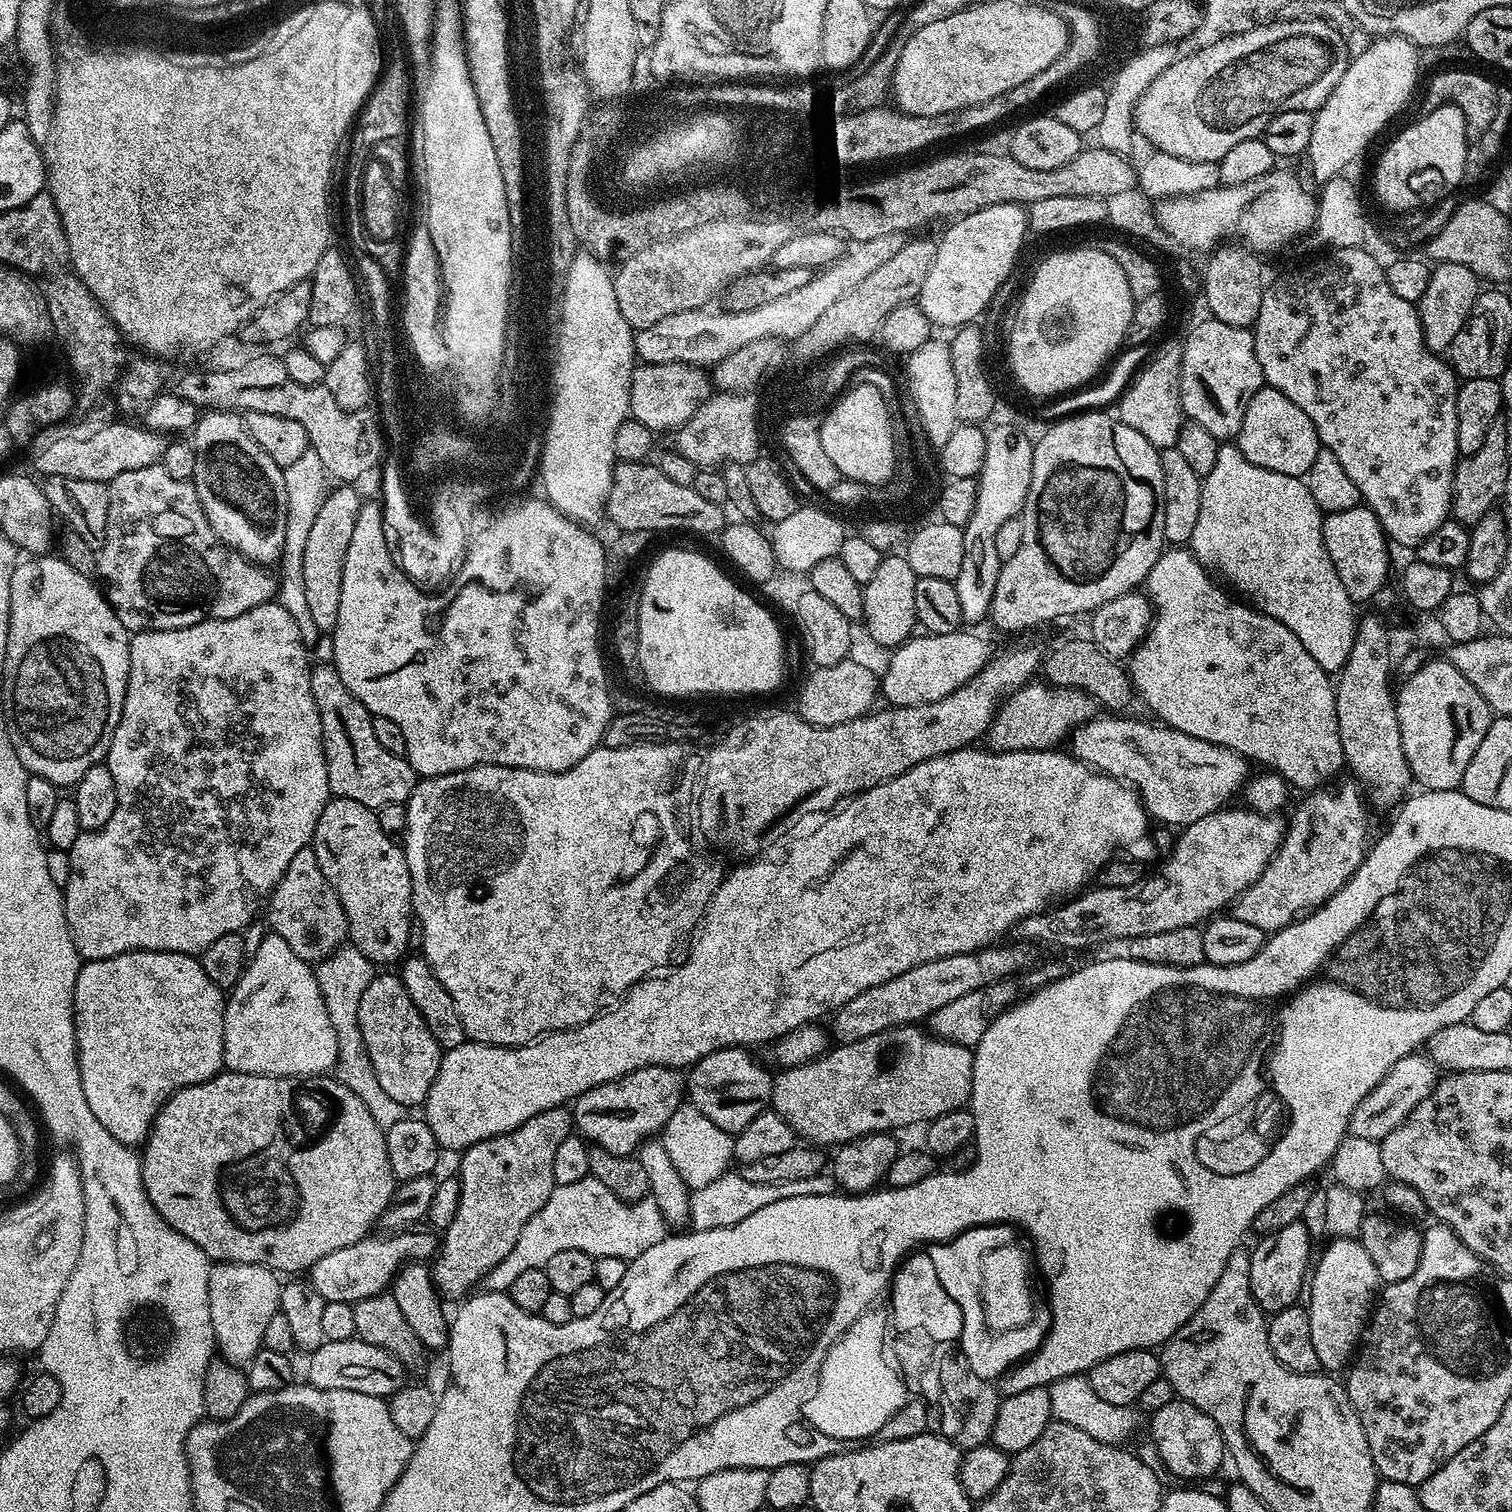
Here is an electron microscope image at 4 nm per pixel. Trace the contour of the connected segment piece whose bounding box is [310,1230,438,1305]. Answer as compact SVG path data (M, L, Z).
M420 1230L396 1231L380 1236L369 1234L350 1246L342 1246L342 1250L334 1250L334 1254L326 1254L326 1258L318 1258L310 1269L312 1288L318 1290L326 1302L346 1302L351 1305L362 1298L378 1295L396 1279L398 1269L405 1262L427 1261L427 1256L431 1257L437 1251L438 1240L431 1236L431 1231L416 1231Z

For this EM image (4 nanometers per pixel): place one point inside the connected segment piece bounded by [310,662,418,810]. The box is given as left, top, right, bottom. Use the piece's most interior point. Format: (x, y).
(358, 769)

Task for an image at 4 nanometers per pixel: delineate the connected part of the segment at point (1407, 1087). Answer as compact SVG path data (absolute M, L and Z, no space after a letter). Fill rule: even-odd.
M1420 1052L1404 1056L1390 1068L1381 1082L1354 1108L1348 1123L1349 1135L1358 1138L1383 1140L1403 1122L1418 1102L1424 1100L1435 1088L1438 1068L1431 1059Z

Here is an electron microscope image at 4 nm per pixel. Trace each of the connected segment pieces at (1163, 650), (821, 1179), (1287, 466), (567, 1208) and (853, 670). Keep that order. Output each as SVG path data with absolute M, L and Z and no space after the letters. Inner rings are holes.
M1168 546L1165 547L1164 551L1160 553L1160 557L1158 558L1158 562L1154 562L1154 566L1150 570L1150 574L1148 575L1146 581L1146 595L1154 609L1154 615L1152 617L1152 622L1148 630L1147 636L1144 637L1143 640L1140 641L1140 645L1137 646L1135 652L1132 653L1130 659L1126 664L1126 671L1132 680L1132 687L1134 689L1135 695L1137 697L1140 696L1144 699L1144 704L1149 708L1150 711L1153 712L1155 719L1159 721L1161 725L1173 728L1174 730L1178 730L1182 734L1190 734L1194 738L1202 738L1206 742L1210 742L1211 744L1221 744L1223 748L1229 748L1230 750L1234 750L1238 754L1242 754L1244 759L1251 762L1253 765L1256 764L1265 764L1263 766L1265 769L1271 770L1273 773L1276 773L1278 776L1284 778L1289 785L1293 789L1296 788L1304 788L1303 790L1319 790L1329 782L1335 781L1337 777L1341 775L1342 769L1345 767L1344 762L1344 751L1342 750L1342 742L1338 738L1338 714L1336 713L1336 689L1334 687L1333 681L1330 679L1329 673L1324 672L1322 670L1322 666L1318 666L1318 662L1314 662L1314 658L1310 658L1309 652L1306 650L1306 646L1302 646L1302 642L1298 642L1298 638L1294 635L1290 630L1286 630L1286 626L1282 626L1282 622L1278 622L1274 618L1270 618L1265 612L1259 612L1257 608L1253 608L1251 604L1247 602L1241 602L1239 599L1231 600L1230 597L1227 596L1229 593L1225 591L1223 587L1213 577L1210 575L1207 568L1204 565L1198 562L1198 558L1184 546Z
M825 1170L819 1176L806 1178L802 1182L749 1182L742 1178L739 1171L724 1172L710 1186L695 1189L690 1195L690 1224L695 1231L714 1230L715 1228L733 1228L742 1218L750 1218L762 1206L770 1206L770 1202L782 1202L782 1198L795 1196L834 1196L838 1185L831 1171Z
M1267 386L1250 398L1250 406L1246 406L1246 414L1242 414L1242 426L1234 443L1246 462L1254 462L1254 466L1262 466L1278 474L1301 478L1307 477L1310 462L1314 462L1322 447L1314 422L1310 422L1310 418L1306 418L1290 398L1286 398L1286 394Z
M588 1175L582 1182L570 1182L570 1186L557 1184L553 1188L542 1210L522 1226L514 1250L484 1276L482 1288L486 1292L508 1292L526 1270L544 1269L546 1262L561 1250L586 1250L586 1254L594 1257L617 1256L631 1262L650 1250L650 1246L658 1246L665 1235L666 1221L655 1199L623 1200L614 1194L614 1190Z
M849 658L838 662L838 666L826 666L825 668L813 667L808 676L808 688L800 692L800 708L798 714L806 722L817 724L825 728L842 722L856 720L860 716L867 716L873 711L872 704L878 700L878 692L872 687L877 687L878 676L871 672L864 664L859 664L855 658Z

